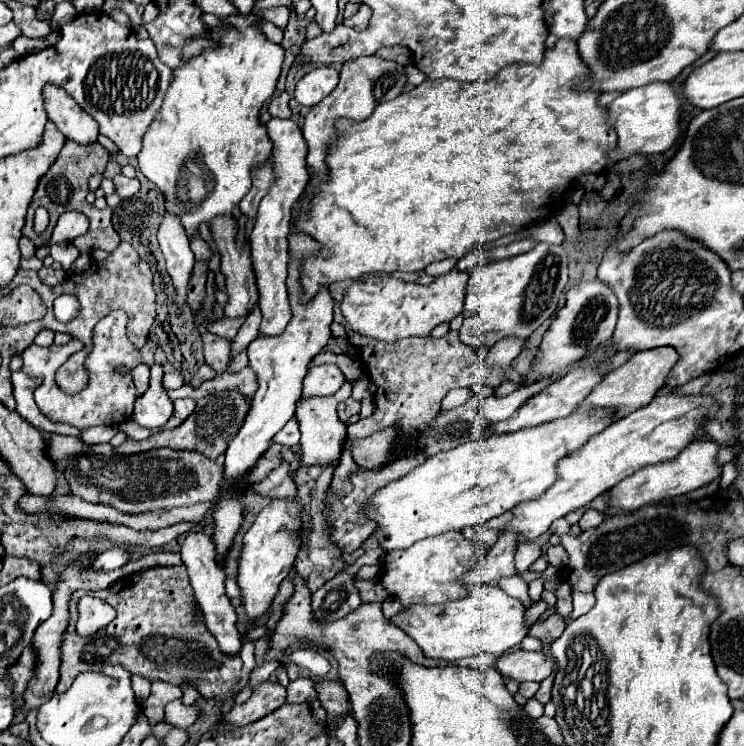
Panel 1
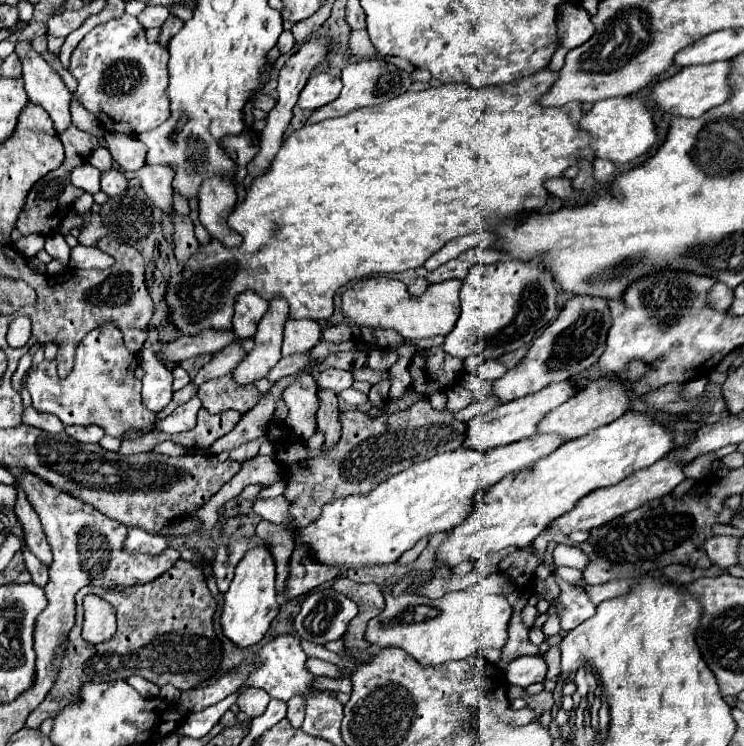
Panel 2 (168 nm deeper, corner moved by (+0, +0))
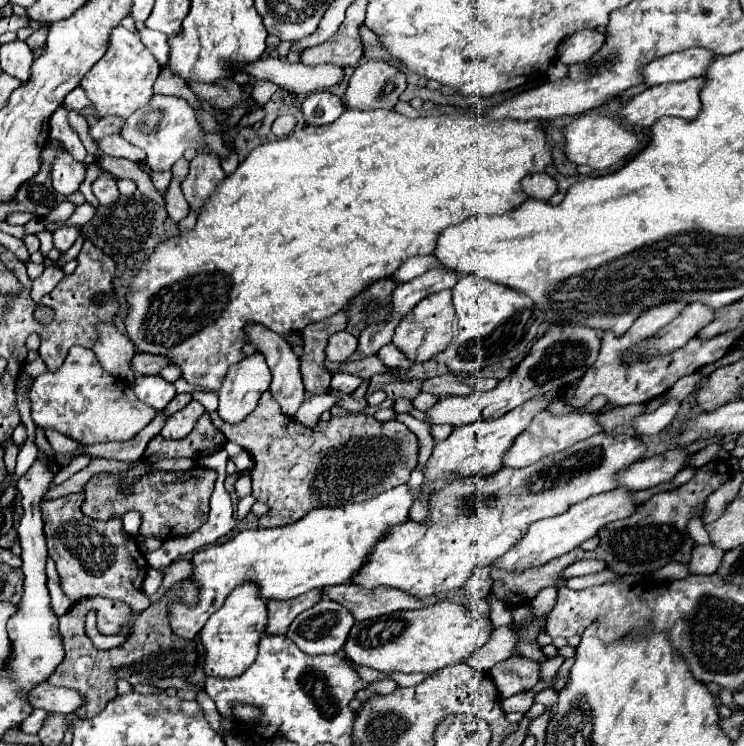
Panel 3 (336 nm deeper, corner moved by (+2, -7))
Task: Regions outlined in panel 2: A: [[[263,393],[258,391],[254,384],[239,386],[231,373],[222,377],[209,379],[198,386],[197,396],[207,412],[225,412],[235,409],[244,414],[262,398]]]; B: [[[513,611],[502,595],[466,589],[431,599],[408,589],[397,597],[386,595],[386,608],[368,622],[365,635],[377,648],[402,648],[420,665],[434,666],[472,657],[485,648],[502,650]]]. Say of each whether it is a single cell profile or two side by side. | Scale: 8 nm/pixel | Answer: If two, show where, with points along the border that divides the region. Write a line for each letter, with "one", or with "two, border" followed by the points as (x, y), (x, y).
A: one
B: one

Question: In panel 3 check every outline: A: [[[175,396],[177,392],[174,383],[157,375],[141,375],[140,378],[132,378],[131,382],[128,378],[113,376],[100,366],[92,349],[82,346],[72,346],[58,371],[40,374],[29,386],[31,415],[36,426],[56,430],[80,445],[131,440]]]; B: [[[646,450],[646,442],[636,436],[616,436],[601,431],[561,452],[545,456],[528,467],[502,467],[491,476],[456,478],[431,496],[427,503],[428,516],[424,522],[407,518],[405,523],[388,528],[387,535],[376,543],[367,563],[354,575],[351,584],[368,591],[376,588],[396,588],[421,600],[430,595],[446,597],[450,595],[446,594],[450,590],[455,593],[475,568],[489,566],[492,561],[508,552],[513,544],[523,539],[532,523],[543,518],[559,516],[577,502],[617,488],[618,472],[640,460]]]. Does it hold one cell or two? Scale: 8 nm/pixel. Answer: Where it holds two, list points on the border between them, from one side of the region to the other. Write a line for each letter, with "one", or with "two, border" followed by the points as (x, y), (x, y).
A: two, border (131, 381), (131, 390), (142, 401), (158, 411)
B: one

